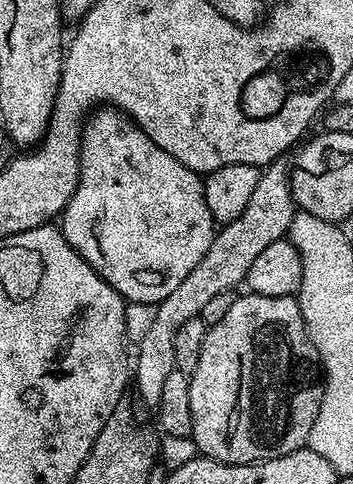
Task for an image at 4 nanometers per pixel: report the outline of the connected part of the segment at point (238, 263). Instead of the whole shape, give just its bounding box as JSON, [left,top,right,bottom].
[134,160,297,407]

